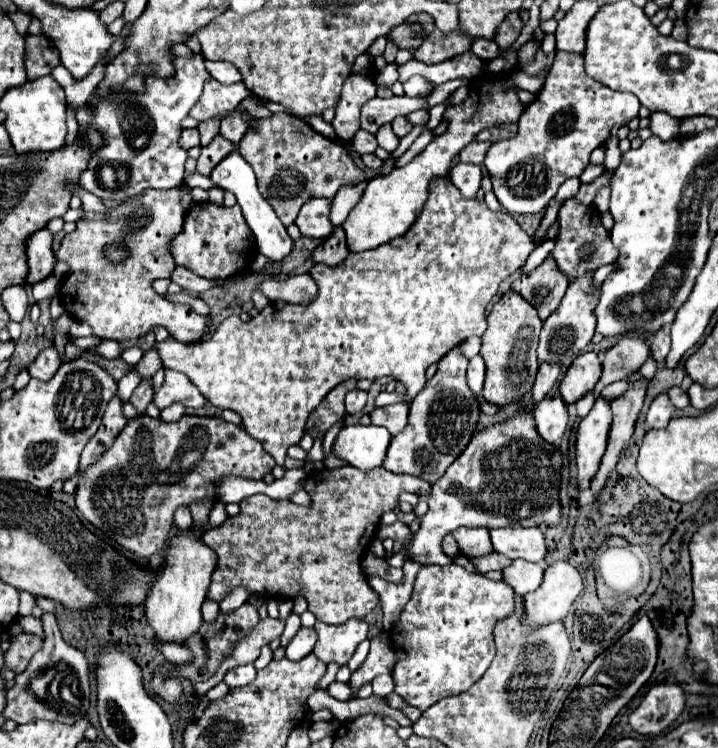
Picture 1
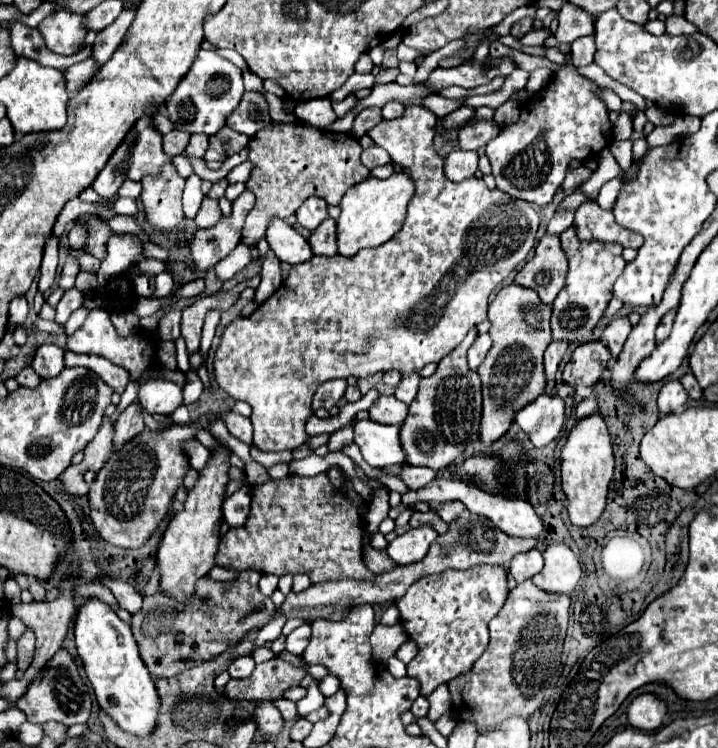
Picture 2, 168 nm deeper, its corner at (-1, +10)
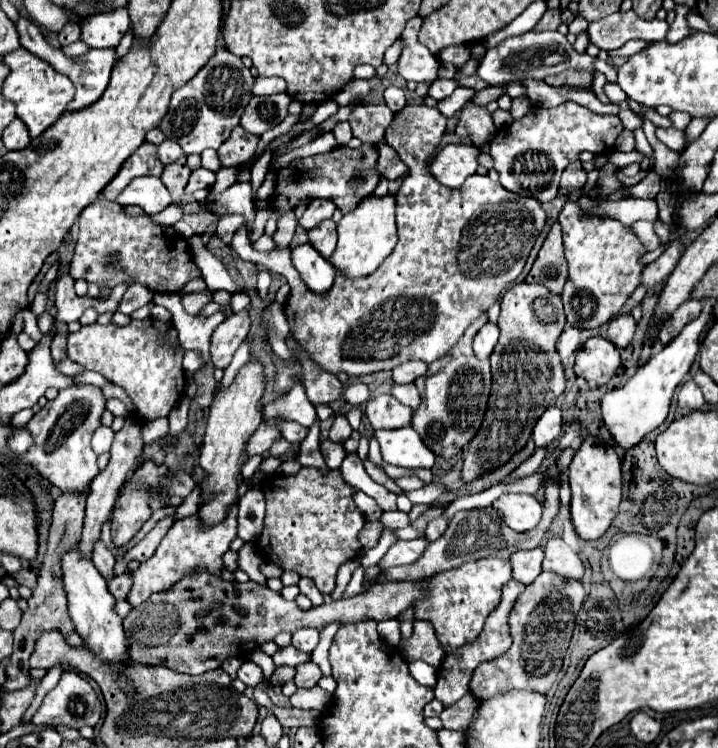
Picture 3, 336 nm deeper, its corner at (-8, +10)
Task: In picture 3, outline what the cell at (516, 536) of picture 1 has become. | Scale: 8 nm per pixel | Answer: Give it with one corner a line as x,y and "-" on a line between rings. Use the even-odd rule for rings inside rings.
503,494
493,502
501,520
515,532
527,532
541,520
543,506
531,494

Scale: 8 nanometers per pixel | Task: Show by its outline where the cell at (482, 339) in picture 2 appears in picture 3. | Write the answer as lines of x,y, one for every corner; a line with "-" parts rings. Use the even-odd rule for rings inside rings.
487,322
487,324
477,332
477,336
475,336
475,340
473,340
475,356
477,356
479,360
487,360
487,358
491,356
493,348
495,348
495,344
497,344
497,338
499,338
499,328
497,328
497,324

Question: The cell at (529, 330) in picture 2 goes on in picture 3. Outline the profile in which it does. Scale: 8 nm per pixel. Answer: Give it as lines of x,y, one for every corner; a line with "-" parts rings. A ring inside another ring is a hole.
515,284
501,298
499,328
501,336
491,354
491,398
477,436
463,452
463,484
471,484
483,474
507,464
513,454
523,450
535,422
541,418
543,410
555,404
567,384
563,364
555,348
557,338
565,328
565,314
559,294
549,292
541,284

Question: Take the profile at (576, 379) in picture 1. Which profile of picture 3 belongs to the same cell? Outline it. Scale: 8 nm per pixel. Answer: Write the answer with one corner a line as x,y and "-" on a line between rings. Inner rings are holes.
589,338
577,352
575,374
583,376
593,386
603,386
619,368
619,352
607,338

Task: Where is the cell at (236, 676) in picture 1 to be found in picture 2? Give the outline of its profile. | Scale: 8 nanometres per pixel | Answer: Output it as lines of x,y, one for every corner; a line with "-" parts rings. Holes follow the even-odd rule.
240,656
240,658
236,658
236,662
232,662
228,672
232,678
248,678
252,674
254,666
256,664
254,664
252,656

